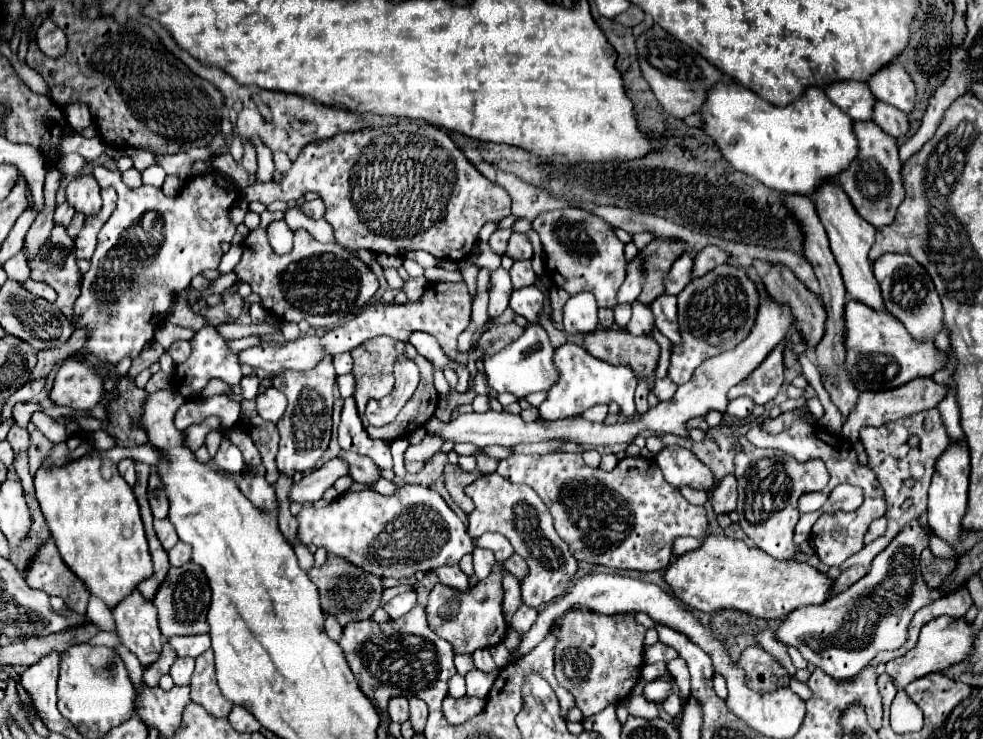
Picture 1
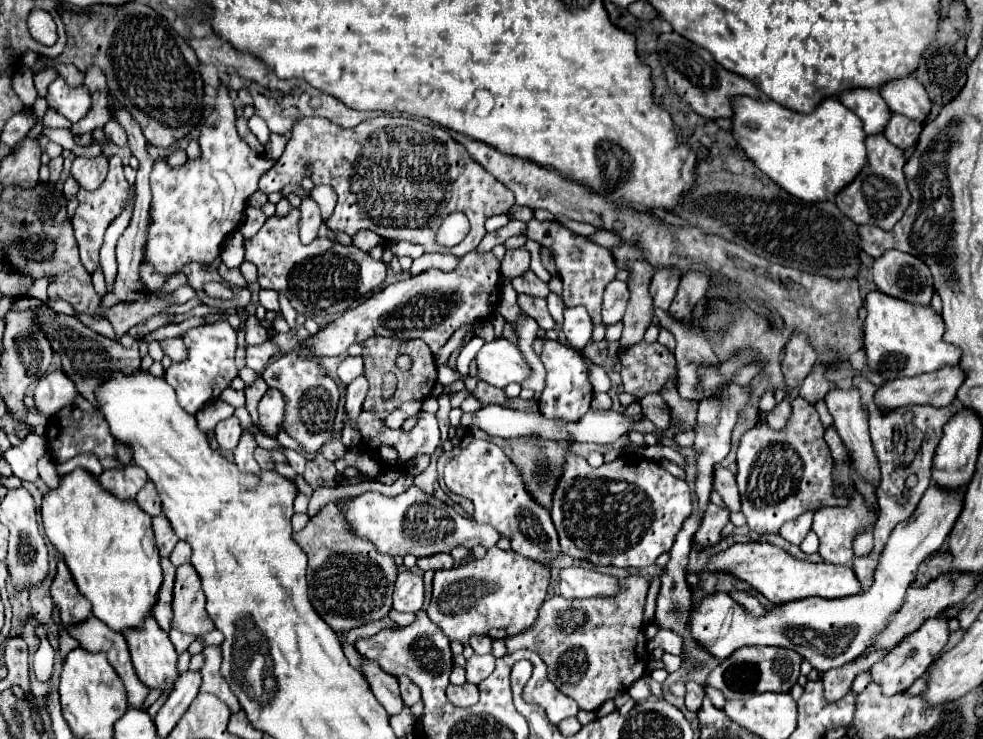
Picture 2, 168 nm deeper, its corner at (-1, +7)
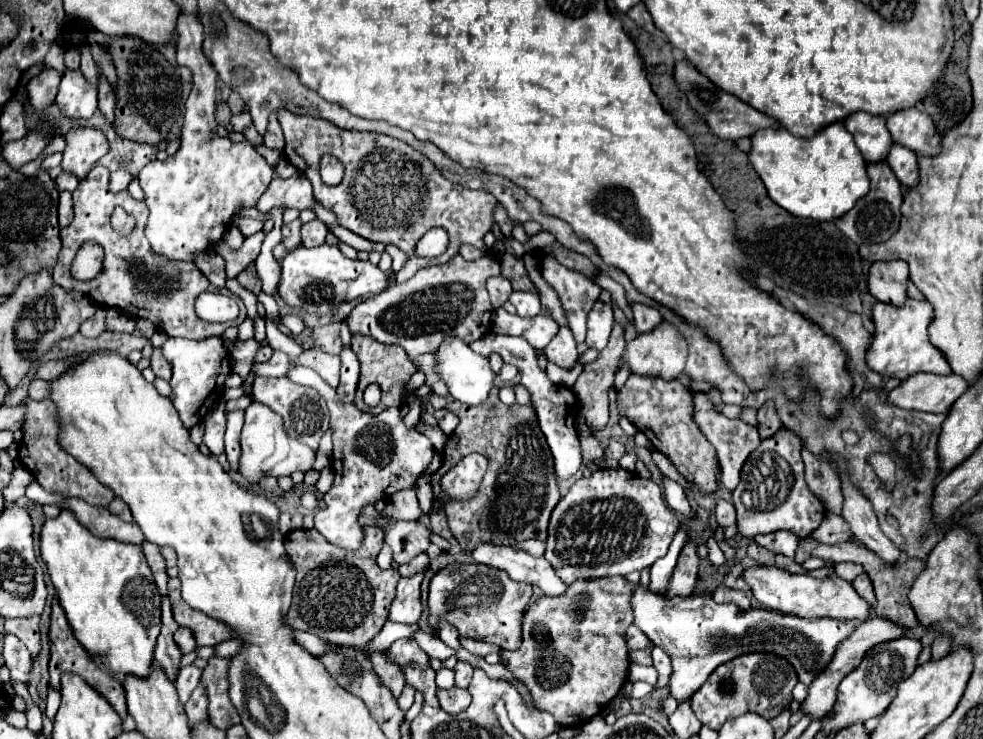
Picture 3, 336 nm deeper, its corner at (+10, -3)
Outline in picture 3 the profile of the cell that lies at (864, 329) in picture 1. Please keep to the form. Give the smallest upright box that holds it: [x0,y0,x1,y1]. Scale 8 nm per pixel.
[866,298,952,380]

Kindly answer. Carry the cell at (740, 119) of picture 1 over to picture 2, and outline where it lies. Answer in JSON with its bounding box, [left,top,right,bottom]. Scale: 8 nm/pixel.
[731,96,867,200]

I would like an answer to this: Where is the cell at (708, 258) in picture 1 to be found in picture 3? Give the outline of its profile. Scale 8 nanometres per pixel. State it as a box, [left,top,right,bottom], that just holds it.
[620,322,688,380]

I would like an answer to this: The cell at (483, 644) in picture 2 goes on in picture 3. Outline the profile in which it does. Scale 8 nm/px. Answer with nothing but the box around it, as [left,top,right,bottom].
[438,620,460,650]

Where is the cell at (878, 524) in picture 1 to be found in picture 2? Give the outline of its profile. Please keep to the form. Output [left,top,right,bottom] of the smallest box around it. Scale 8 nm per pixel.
[855,530,873,556]

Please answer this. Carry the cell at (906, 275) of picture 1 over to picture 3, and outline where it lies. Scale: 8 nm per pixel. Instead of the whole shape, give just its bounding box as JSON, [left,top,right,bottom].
[868,260,908,306]

